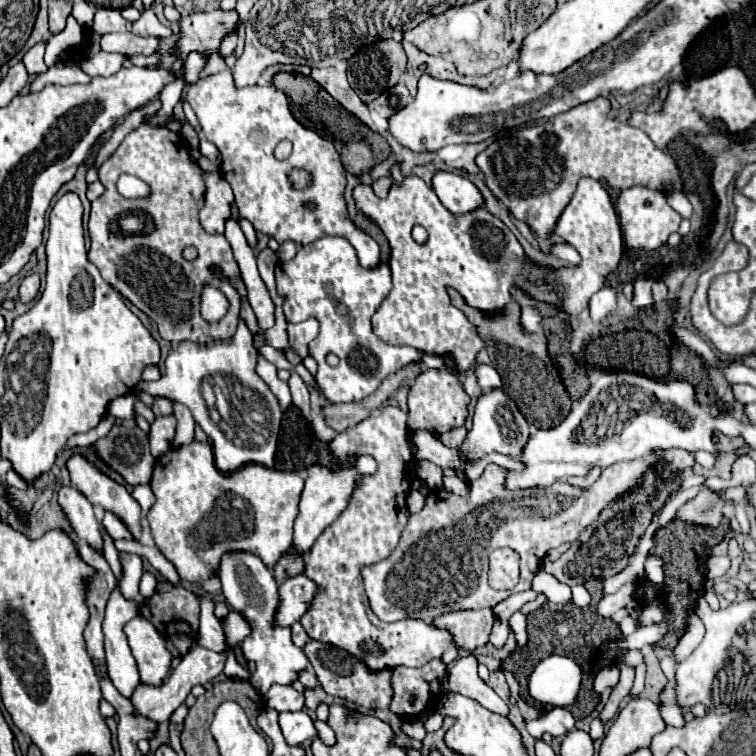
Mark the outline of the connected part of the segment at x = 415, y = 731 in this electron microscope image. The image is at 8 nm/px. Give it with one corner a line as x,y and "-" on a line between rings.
409,720
401,726
401,734
407,736
409,740
415,740
415,742
421,742
425,738
425,728
423,728
423,722
421,720

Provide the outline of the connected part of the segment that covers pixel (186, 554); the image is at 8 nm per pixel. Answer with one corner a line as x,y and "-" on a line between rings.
193,440
187,446
171,448
155,462
151,490
157,500
147,512
151,536
161,554
175,566
183,582
203,584
207,578
217,574
221,558
231,552
251,552
259,556
269,570
273,570
279,558
285,556
291,548
293,522
299,514
297,506
301,500
303,484
305,482
297,472
281,472
261,464
247,464
233,474
223,474
215,466
211,446
207,442

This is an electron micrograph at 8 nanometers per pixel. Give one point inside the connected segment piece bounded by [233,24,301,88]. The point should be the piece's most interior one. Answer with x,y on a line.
256,57

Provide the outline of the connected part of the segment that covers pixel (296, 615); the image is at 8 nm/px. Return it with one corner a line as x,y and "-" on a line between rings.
305,574
287,578
285,584
281,584
281,588
279,588
281,608
277,612
277,624
281,624
281,626
295,624
303,616
303,612
307,612
315,590
317,590
317,586

